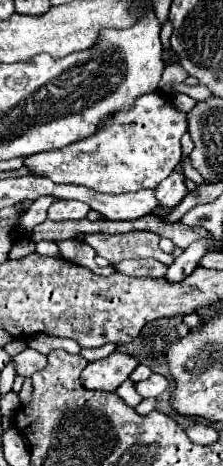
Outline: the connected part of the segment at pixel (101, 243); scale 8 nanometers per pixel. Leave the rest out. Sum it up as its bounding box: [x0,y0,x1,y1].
[83,231,175,265]

